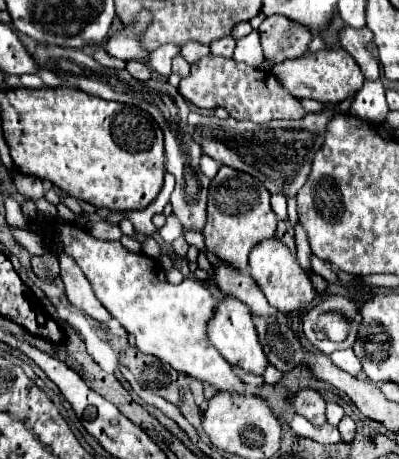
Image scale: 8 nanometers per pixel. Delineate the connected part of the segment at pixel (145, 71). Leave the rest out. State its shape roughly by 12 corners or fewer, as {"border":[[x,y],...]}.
{"border":[[127,62],[127,72],[135,80],[151,78],[151,70],[141,62]]}

